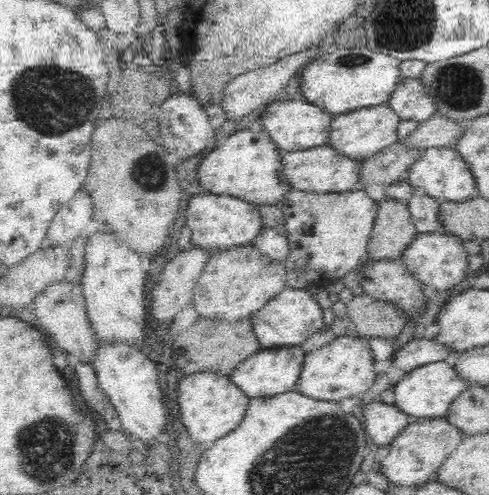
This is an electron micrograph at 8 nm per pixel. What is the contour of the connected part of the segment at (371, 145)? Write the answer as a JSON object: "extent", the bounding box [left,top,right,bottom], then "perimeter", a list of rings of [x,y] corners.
{"extent":[329,103,403,160],"perimeter":[[[390,103],[340,113],[332,120],[332,134],[330,134],[329,144],[334,145],[336,149],[340,149],[340,152],[346,153],[346,155],[364,160],[371,154],[386,148],[389,144],[401,140],[398,128],[400,128],[400,122],[403,119]]]}

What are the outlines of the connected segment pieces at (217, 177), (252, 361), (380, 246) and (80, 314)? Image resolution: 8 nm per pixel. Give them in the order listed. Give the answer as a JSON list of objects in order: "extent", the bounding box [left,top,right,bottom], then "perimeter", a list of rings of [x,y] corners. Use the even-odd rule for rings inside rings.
[{"extent":[197,129,294,205],"perimeter":[[[266,129],[264,132],[240,130],[230,136],[224,146],[217,145],[210,152],[212,154],[202,160],[197,172],[208,193],[240,197],[247,201],[252,200],[257,205],[276,205],[294,189],[292,181],[284,178],[284,154]]]},{"extent":[230,345,306,398],"perimeter":[[[301,345],[262,348],[243,360],[230,375],[232,380],[236,381],[250,398],[280,394],[281,392],[295,390],[300,380],[300,374],[302,374],[306,355],[306,350],[302,350]]]},{"extent":[367,198,419,262],"perimeter":[[[388,198],[380,201],[380,212],[374,225],[367,244],[368,262],[401,258],[419,234],[408,206]]]},{"extent":[31,282,102,364],"perimeter":[[[58,282],[50,288],[43,290],[31,307],[34,315],[34,321],[48,335],[54,336],[60,346],[55,346],[59,350],[67,352],[72,361],[82,364],[92,364],[96,362],[98,350],[102,348],[102,342],[97,339],[95,330],[90,324],[88,318],[88,309],[82,284],[70,284],[70,282]]]}]

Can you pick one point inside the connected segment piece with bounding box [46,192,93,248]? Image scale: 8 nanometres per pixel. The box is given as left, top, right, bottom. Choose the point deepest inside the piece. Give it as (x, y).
(69, 221)

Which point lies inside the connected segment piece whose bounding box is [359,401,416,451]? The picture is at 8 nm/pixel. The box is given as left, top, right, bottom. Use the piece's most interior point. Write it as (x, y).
(385, 423)

